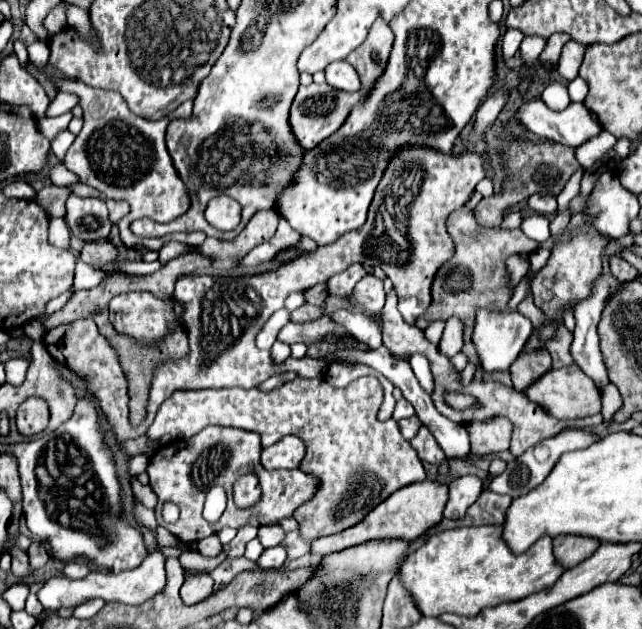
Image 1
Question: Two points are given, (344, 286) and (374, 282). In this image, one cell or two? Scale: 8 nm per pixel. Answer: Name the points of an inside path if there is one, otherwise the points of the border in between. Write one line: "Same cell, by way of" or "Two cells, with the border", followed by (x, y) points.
Two cells, with the border (367, 274), (357, 284), (354, 297), (359, 304), (362, 304), (362, 307), (377, 314)

